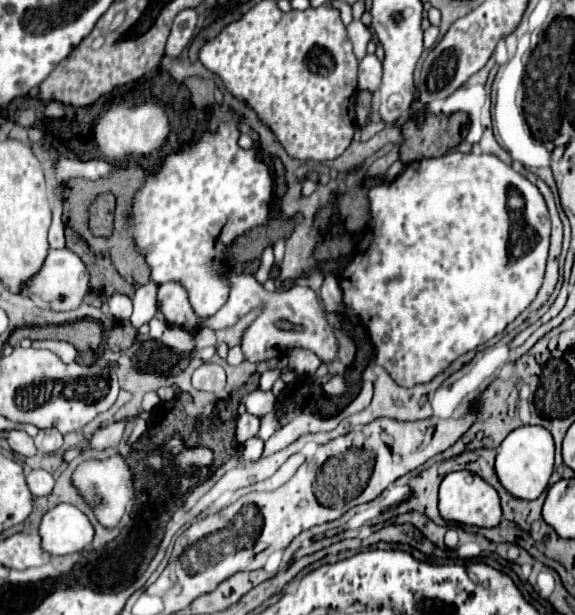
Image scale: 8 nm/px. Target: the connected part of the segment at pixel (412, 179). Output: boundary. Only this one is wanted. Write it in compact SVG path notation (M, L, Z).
M448 152L440 158L422 158L418 162L410 162L404 166L400 176L392 182L378 184L368 192L370 200L370 228L364 234L364 242L360 252L364 256L356 256L344 270L340 278L342 288L342 304L350 316L356 316L370 332L372 344L376 348L376 362L392 376L392 380L400 386L416 386L430 382L436 374L450 366L458 356L476 350L478 346L486 344L490 338L500 334L514 318L518 318L536 298L546 270L548 258L548 240L550 240L550 220L544 196L540 190L522 174L512 170L500 158L492 154L474 154L474 152Z

